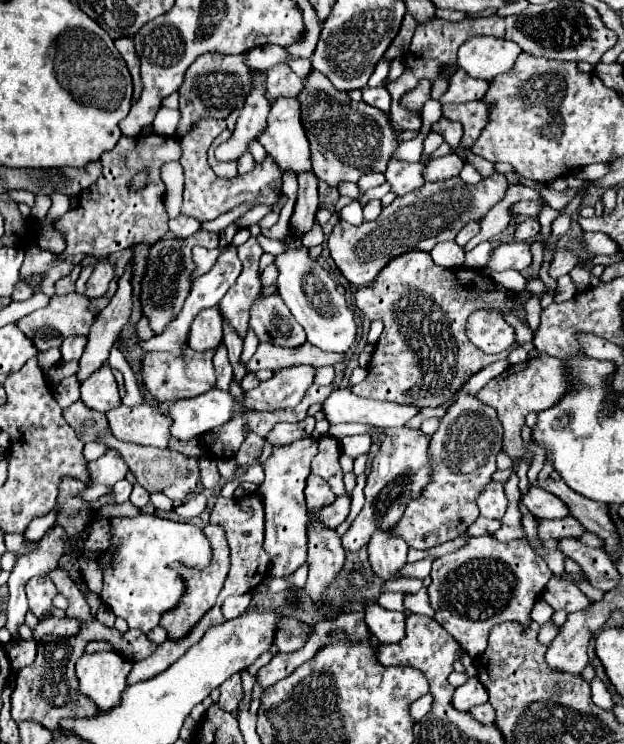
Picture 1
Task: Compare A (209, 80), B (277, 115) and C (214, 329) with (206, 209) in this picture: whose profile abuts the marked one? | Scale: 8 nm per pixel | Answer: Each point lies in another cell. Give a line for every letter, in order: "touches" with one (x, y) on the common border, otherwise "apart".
A: touches (198, 120)
B: touches (274, 162)
C: apart

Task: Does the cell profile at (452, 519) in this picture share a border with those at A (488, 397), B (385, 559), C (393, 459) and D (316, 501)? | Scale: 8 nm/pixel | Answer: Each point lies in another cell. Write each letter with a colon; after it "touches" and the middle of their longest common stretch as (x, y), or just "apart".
A: touches (496, 415)
B: touches (400, 537)
C: touches (424, 488)
D: apart

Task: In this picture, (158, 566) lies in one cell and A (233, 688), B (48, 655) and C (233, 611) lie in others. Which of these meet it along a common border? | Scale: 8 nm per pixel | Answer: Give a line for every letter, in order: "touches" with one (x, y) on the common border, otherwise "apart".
A: apart
B: touches (138, 629)
C: apart

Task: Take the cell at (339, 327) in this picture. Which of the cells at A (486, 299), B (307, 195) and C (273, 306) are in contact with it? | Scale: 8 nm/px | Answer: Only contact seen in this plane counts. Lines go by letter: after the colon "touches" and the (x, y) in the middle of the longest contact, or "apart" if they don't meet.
A: touches (353, 307)
B: touches (296, 228)
C: touches (292, 315)

